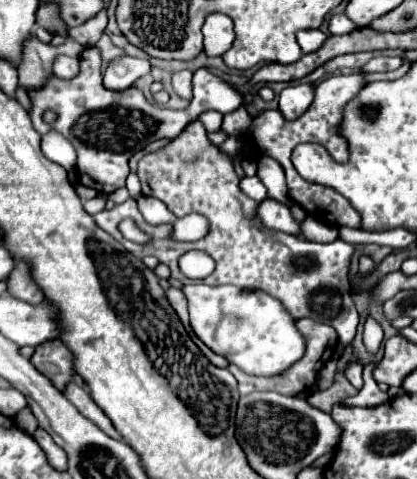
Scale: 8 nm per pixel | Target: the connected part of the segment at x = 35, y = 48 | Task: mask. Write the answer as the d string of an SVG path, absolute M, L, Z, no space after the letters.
M31 37L23 53L23 65L19 67L19 87L27 93L43 89L47 79L53 75L53 63L59 55L79 57L81 53L83 53L83 47L71 39L65 45L53 47L53 45L41 43L37 37Z

